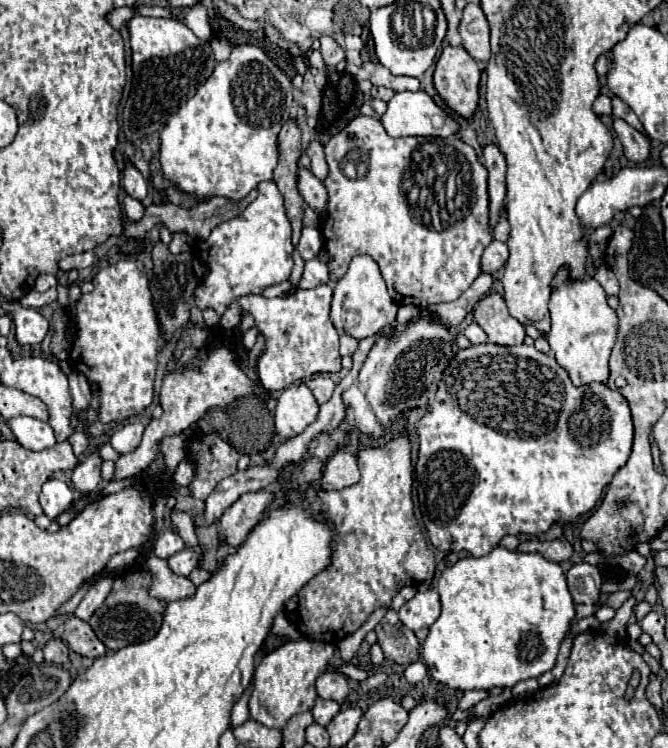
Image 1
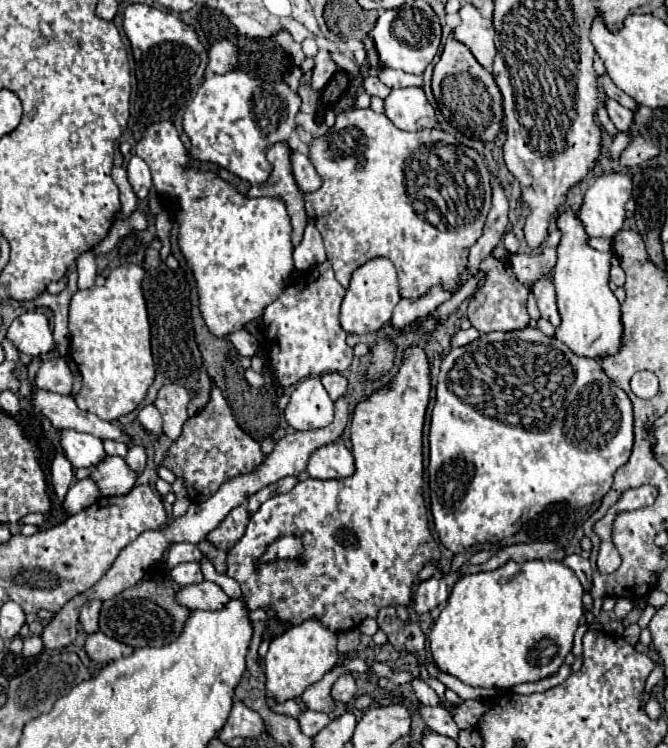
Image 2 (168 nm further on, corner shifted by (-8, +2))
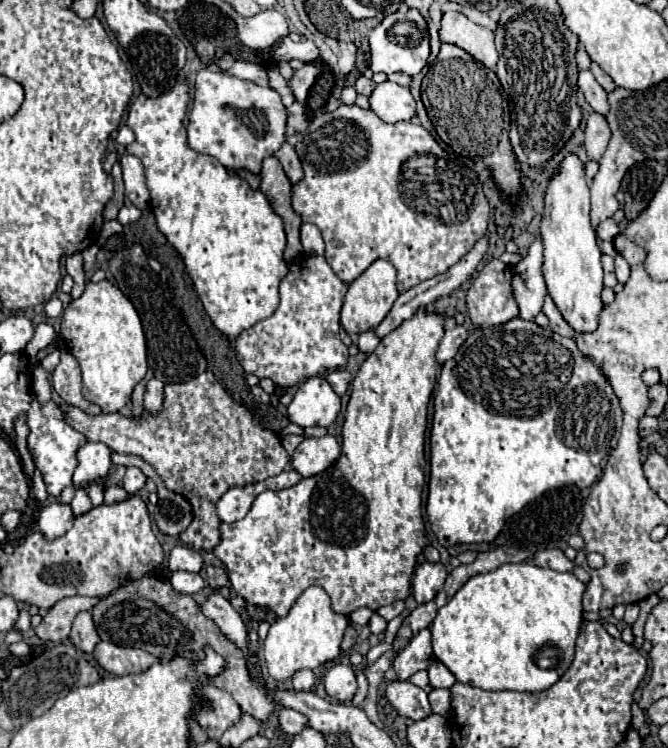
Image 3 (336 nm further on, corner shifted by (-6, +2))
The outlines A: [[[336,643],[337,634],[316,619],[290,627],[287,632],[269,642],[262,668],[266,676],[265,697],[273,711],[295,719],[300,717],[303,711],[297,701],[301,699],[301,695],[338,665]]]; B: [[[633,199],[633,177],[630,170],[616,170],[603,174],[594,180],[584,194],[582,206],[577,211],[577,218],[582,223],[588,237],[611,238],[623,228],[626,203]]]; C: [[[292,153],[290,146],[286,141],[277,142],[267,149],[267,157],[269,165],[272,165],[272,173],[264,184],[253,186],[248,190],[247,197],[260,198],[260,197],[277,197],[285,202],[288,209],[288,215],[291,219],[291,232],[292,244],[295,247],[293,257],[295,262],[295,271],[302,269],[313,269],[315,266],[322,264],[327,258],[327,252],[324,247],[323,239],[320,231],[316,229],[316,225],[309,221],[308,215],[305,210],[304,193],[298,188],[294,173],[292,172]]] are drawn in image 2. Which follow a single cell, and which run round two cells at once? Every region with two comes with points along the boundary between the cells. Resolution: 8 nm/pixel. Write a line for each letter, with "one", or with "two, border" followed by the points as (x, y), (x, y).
A: two, border (267, 699), (270, 698), (276, 702), (282, 702), (287, 699), (294, 699), (296, 701)
B: one
C: two, border (309, 221), (303, 230), (299, 244), (295, 247)

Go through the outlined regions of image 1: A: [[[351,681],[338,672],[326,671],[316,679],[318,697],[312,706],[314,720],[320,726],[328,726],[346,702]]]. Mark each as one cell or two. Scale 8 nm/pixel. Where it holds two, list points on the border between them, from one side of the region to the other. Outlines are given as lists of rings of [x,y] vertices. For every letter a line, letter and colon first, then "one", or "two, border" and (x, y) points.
A: two, border (318, 697), (333, 699), (341, 706)

